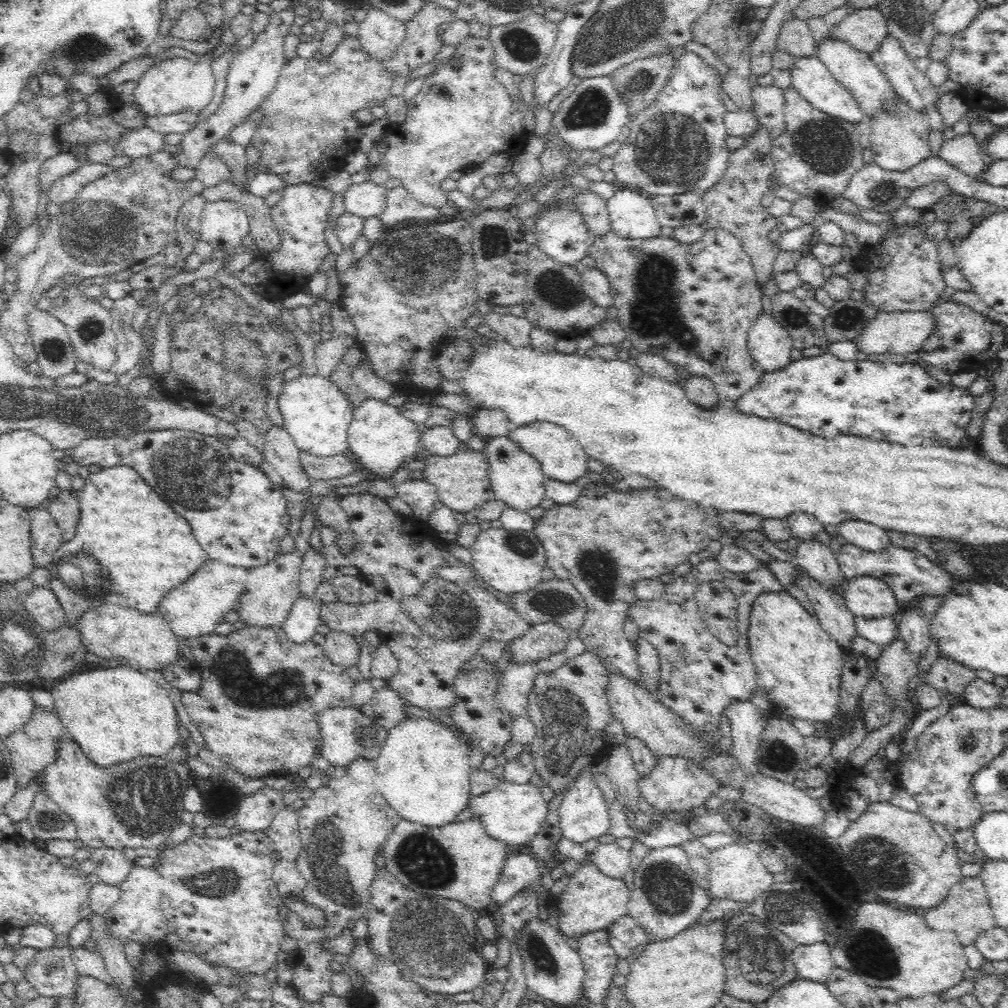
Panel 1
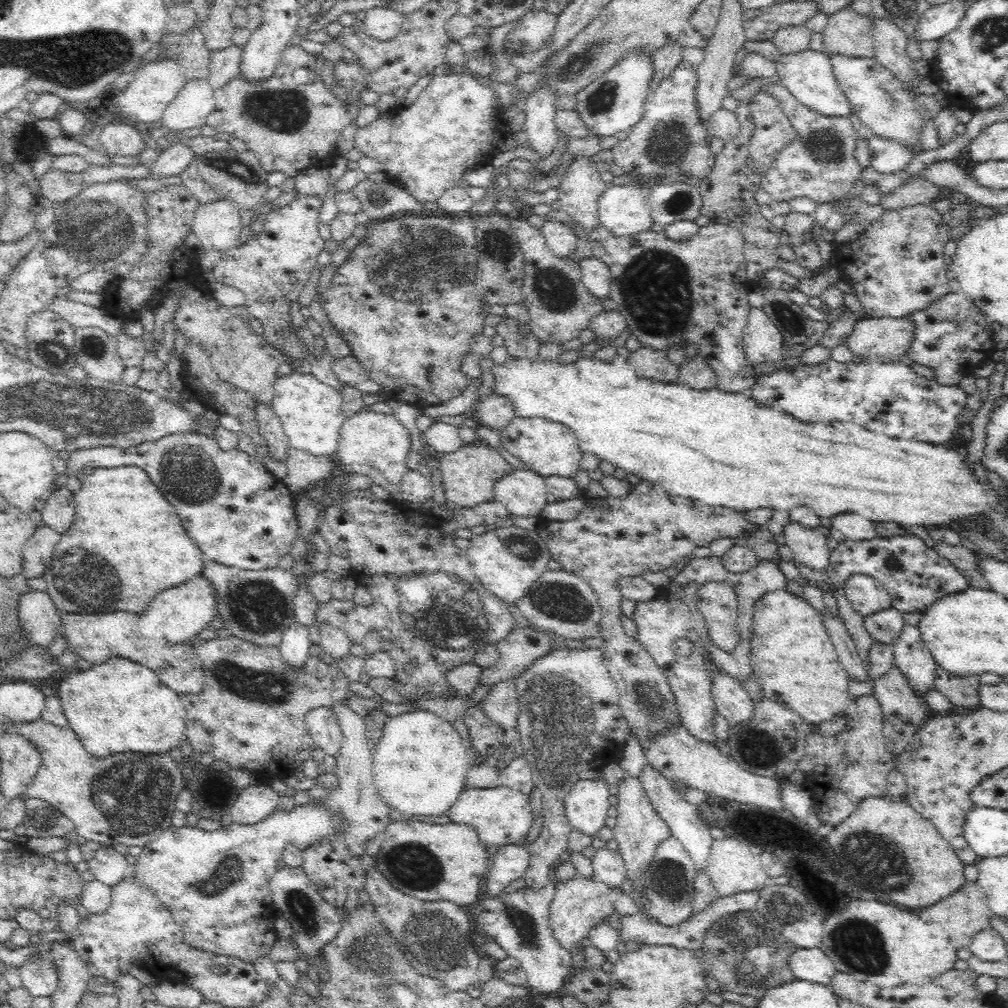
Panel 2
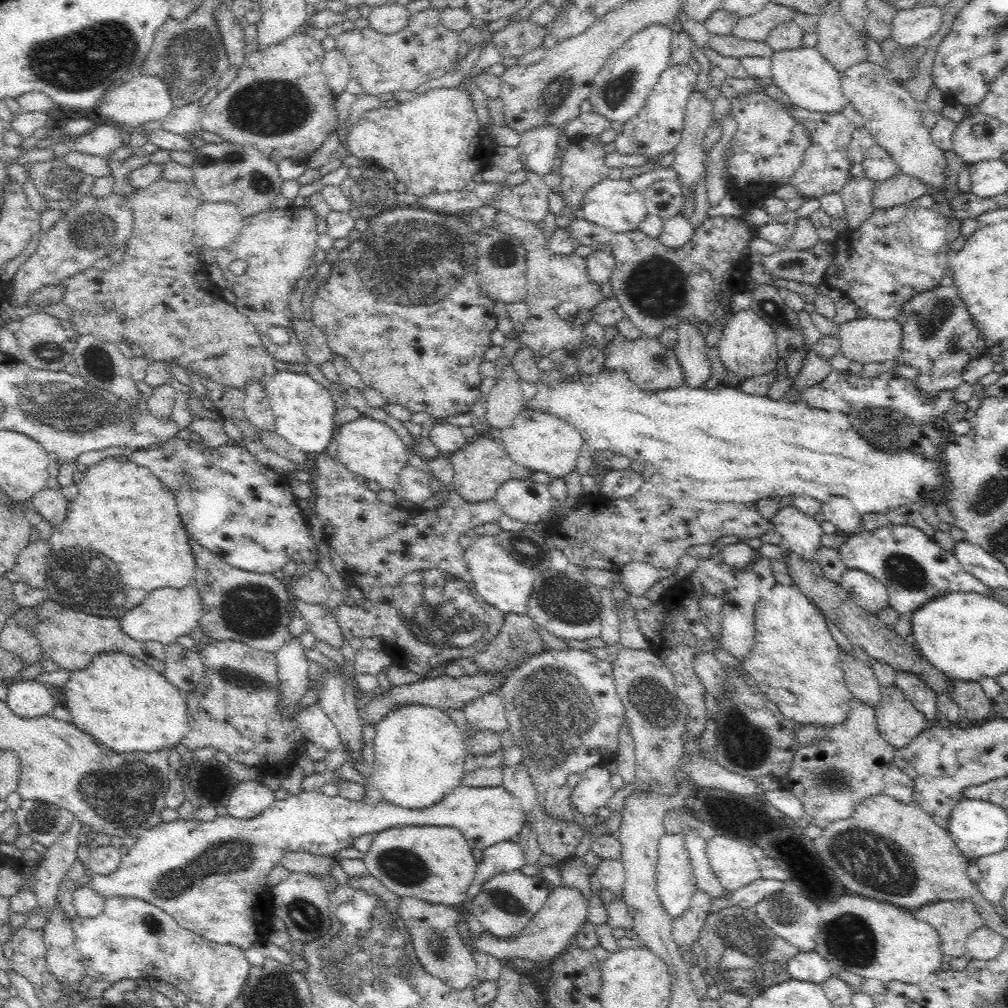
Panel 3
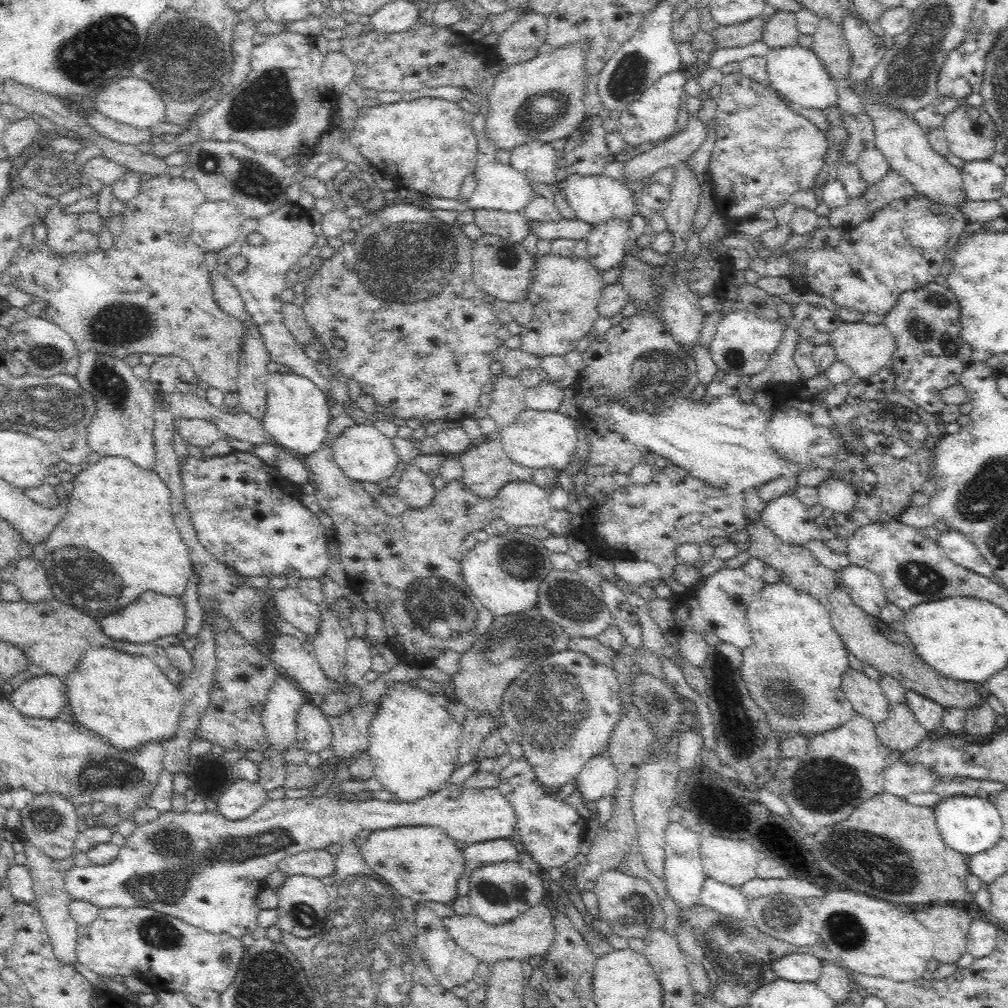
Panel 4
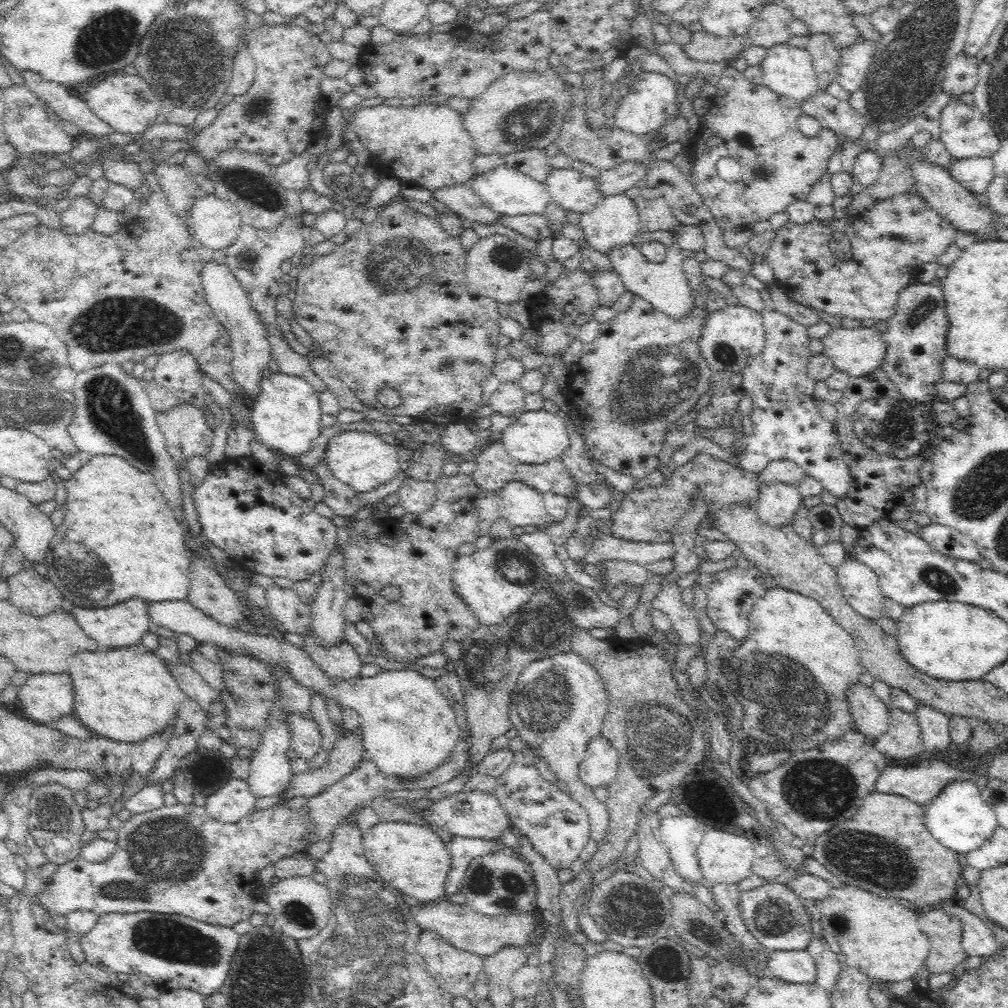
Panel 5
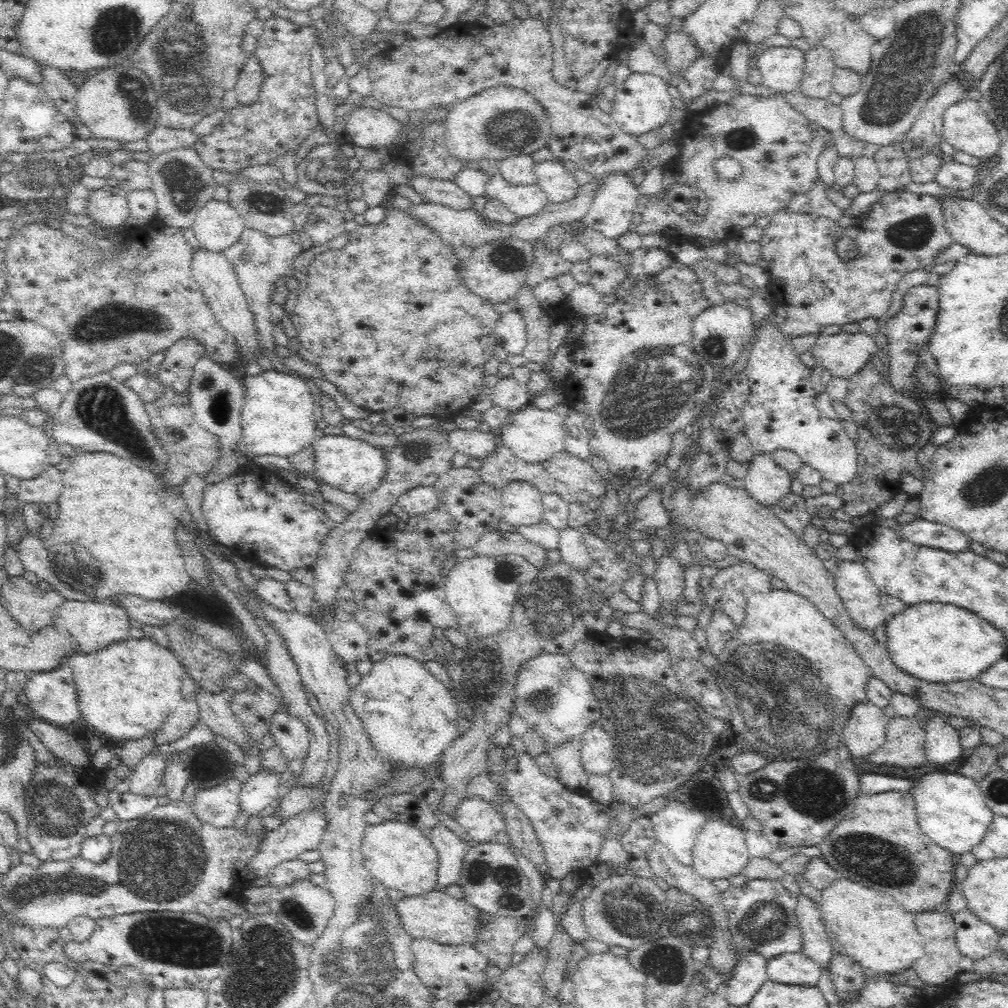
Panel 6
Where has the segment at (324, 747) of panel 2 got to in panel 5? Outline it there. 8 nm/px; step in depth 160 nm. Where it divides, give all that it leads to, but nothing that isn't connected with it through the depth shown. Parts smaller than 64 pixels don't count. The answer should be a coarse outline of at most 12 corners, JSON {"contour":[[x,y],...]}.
{"contour":[[289,714],[291,749],[302,760],[321,750],[314,719]]}

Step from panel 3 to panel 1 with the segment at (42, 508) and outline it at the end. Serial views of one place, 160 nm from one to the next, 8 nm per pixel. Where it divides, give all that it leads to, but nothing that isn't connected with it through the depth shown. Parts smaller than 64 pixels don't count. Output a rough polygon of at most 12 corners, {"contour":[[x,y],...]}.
{"contour":[[72,488],[50,500],[47,512],[64,541],[79,522],[79,496]]}

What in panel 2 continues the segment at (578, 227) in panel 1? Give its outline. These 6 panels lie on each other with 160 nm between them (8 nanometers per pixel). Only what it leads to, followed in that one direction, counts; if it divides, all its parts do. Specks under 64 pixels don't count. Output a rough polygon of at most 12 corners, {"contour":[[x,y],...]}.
{"contour":[[548,218],[540,231],[558,258],[576,249],[570,224]]}

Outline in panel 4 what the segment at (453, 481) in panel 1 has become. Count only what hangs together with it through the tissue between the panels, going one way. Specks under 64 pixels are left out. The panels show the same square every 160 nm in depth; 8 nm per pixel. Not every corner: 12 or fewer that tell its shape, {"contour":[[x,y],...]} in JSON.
{"contour":[[499,438],[484,440],[457,460],[461,482],[490,499],[510,482],[556,488],[561,473],[522,467]]}

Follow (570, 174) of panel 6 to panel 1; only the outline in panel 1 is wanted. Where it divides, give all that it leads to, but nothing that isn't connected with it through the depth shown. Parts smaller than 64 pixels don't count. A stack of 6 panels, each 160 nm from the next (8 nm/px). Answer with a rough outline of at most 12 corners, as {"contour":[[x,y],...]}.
{"contour":[[617,187],[606,200],[620,238],[654,238],[661,224],[649,197]]}

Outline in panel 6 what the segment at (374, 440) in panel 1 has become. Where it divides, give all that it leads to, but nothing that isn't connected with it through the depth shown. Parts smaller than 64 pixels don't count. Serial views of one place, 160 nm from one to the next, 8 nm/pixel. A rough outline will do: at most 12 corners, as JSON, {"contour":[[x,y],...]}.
{"contour":[[315,436],[311,479],[362,497],[387,470],[383,449]]}

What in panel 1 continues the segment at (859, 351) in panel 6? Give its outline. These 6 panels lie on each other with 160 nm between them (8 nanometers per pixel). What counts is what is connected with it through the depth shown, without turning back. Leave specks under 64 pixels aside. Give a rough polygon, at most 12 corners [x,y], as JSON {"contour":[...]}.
{"contour":[[932,311],[879,312],[854,344],[864,354],[918,352]]}

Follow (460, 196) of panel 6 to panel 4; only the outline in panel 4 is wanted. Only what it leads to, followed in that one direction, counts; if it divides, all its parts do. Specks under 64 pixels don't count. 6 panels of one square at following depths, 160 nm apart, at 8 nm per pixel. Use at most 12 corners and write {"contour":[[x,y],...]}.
{"contour":[[472,208],[484,235],[522,243],[530,227],[522,213]]}

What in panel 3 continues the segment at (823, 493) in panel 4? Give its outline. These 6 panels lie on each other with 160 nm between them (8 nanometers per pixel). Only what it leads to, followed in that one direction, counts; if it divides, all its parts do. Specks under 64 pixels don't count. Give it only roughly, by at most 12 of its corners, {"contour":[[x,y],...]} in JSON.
{"contour":[[847,498],[821,503],[825,520],[849,536],[860,533],[862,515]]}

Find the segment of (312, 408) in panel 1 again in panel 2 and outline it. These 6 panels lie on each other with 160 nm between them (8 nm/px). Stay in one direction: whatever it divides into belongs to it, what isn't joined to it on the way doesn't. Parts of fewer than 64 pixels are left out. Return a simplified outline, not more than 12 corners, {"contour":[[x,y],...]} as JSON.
{"contour":[[312,373],[277,376],[270,400],[291,448],[335,457],[342,395]]}

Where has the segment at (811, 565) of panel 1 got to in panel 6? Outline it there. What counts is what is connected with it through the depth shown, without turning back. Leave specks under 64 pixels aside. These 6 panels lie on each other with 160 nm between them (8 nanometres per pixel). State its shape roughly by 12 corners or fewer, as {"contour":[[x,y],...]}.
{"contour":[[753,454],[741,487],[770,508],[791,495],[792,475]]}

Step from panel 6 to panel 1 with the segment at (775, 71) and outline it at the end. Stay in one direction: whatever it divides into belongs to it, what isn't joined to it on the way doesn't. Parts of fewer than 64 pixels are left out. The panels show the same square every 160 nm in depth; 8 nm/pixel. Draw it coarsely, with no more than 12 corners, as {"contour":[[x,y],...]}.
{"contour":[[817,55],[795,58],[792,88],[814,109],[854,124],[856,99]]}

